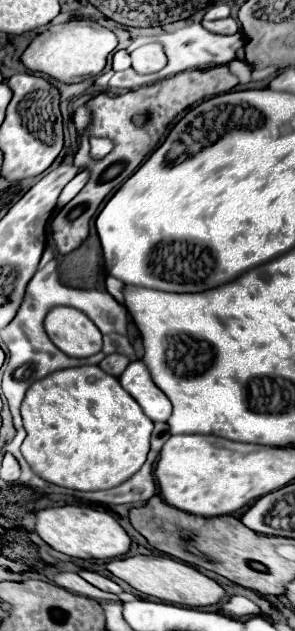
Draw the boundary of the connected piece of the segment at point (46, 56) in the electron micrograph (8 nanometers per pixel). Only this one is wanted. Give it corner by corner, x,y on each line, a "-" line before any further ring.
72,19
62,25
52,25
44,33
32,39
32,43
22,53
20,61
32,71
32,73
44,73
60,83
78,83
86,77
100,75
106,67
108,53
114,51
118,45
118,39
112,31
98,25
90,19

